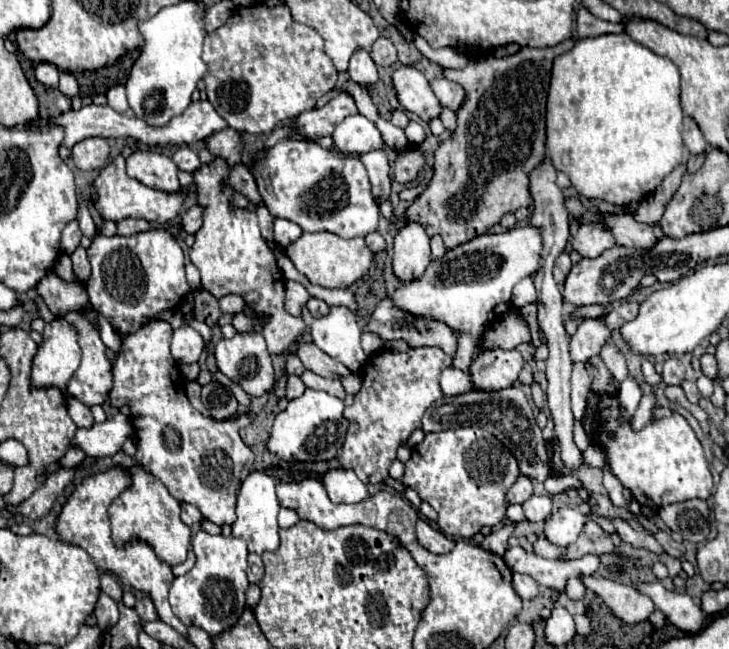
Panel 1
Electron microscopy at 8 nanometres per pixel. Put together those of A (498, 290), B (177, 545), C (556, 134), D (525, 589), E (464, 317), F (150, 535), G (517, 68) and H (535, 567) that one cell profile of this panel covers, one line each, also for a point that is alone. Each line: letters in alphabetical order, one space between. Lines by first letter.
A E
B F
C
D
G
H

